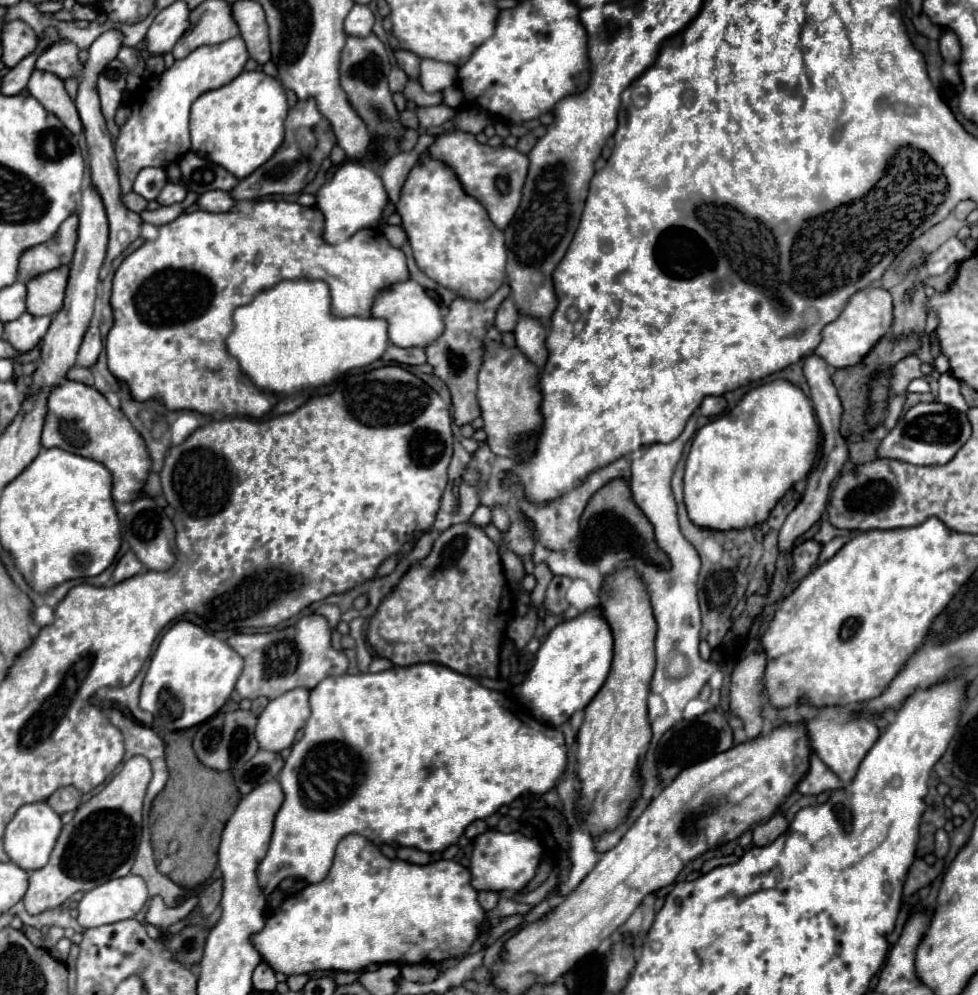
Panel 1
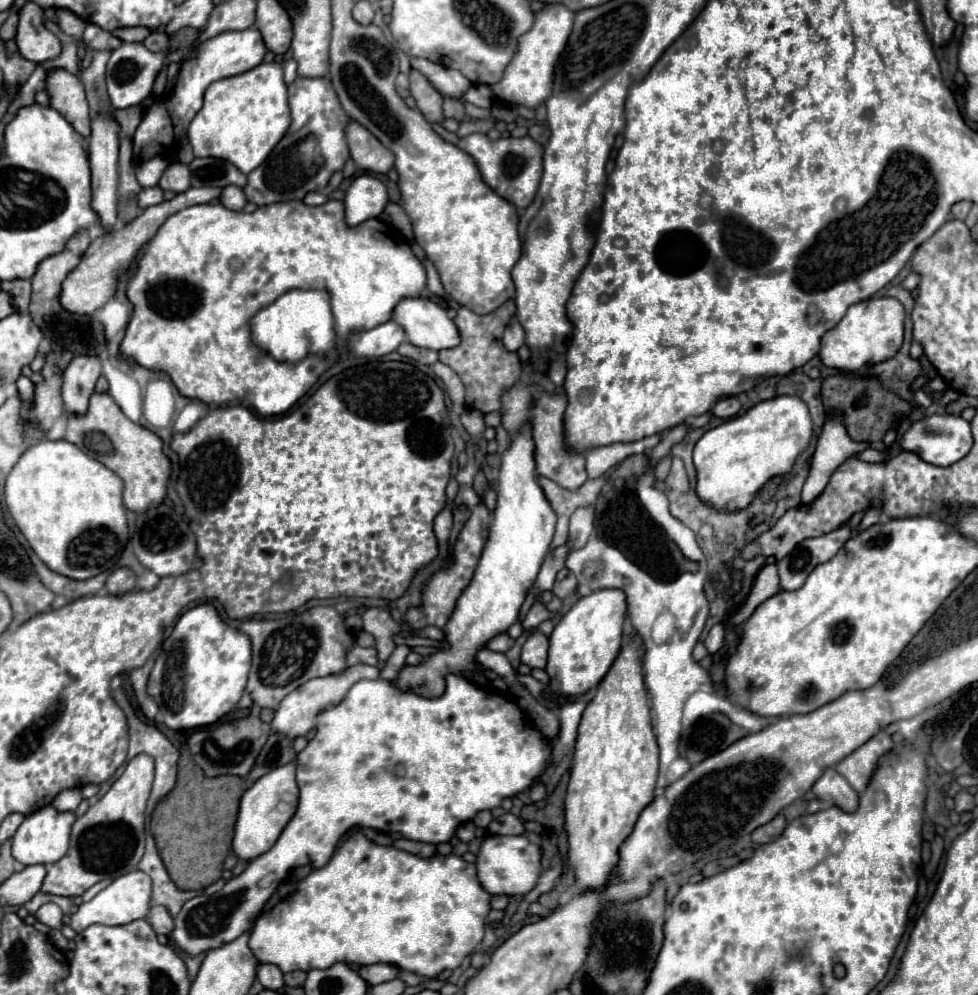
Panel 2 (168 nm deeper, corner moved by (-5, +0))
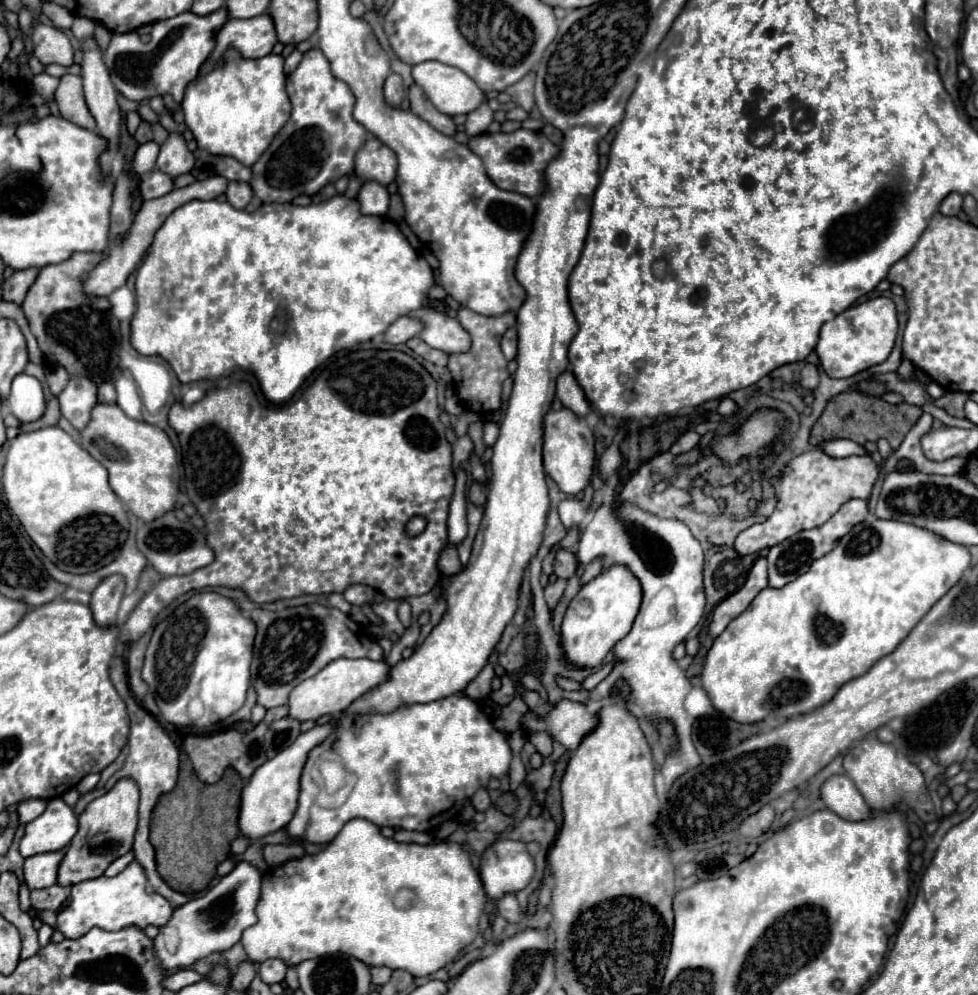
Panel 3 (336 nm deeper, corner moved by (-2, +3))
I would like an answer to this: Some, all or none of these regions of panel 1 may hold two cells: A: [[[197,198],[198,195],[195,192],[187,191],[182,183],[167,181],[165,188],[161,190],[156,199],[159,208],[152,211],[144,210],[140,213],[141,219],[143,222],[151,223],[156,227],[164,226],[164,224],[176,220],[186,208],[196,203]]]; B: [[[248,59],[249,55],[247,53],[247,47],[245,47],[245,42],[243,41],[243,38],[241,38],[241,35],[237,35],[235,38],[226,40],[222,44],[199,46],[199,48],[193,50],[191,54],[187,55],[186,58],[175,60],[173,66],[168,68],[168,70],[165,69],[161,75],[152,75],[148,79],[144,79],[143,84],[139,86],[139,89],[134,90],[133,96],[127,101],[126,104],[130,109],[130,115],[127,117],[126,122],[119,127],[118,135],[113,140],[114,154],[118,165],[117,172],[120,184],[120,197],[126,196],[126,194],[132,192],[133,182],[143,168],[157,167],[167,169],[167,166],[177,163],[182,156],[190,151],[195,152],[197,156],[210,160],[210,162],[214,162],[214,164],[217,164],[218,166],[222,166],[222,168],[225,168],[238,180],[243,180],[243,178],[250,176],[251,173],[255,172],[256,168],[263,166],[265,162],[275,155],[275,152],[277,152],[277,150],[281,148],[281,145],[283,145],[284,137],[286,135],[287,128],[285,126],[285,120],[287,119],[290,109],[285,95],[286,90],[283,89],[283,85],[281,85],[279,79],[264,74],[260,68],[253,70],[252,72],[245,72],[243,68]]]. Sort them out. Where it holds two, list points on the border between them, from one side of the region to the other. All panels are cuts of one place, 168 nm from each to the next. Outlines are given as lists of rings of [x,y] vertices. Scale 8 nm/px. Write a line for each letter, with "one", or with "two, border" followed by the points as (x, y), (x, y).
A: two, border (188, 191), (181, 201), (159, 207)
B: two, border (243, 71), (231, 81), (205, 91), (190, 106), (188, 127), (191, 150)

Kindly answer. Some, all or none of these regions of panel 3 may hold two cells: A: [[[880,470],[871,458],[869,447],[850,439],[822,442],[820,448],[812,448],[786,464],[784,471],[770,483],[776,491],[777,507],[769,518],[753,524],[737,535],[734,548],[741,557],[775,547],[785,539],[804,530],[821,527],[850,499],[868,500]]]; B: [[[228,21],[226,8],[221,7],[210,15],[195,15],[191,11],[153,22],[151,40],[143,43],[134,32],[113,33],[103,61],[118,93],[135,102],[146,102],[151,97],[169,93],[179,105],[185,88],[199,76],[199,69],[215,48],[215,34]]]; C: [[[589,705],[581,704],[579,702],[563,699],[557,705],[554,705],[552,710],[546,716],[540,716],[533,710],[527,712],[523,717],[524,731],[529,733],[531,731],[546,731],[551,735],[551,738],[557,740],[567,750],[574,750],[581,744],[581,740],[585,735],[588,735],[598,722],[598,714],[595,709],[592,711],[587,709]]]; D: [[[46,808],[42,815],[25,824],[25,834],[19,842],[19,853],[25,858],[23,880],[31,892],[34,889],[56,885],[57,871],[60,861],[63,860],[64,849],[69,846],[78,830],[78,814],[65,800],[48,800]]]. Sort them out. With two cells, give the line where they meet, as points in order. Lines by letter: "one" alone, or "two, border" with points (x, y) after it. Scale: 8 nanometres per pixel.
A: two, border (821, 447), (825, 453), (836, 457), (869, 453)
B: one
C: one
D: two, border (63, 850), (41, 852), (25, 858)

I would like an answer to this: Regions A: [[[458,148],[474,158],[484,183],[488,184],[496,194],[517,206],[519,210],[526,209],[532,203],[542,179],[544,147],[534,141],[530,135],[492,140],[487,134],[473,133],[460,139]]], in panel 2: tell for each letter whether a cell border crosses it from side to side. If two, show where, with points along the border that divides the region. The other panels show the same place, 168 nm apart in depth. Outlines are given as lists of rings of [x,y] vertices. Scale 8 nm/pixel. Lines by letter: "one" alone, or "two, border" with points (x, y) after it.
A: one

